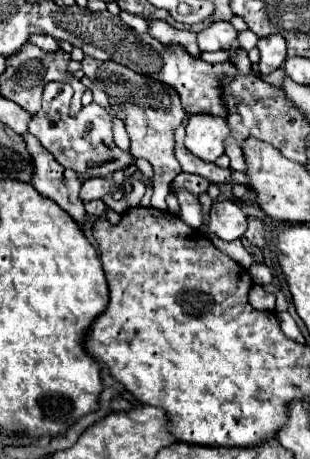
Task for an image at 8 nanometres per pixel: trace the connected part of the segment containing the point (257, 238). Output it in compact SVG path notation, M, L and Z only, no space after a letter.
M249 216L249 226L247 226L247 232L245 232L245 238L255 244L255 246L265 246L265 236L263 236L263 222L259 218L253 218Z

